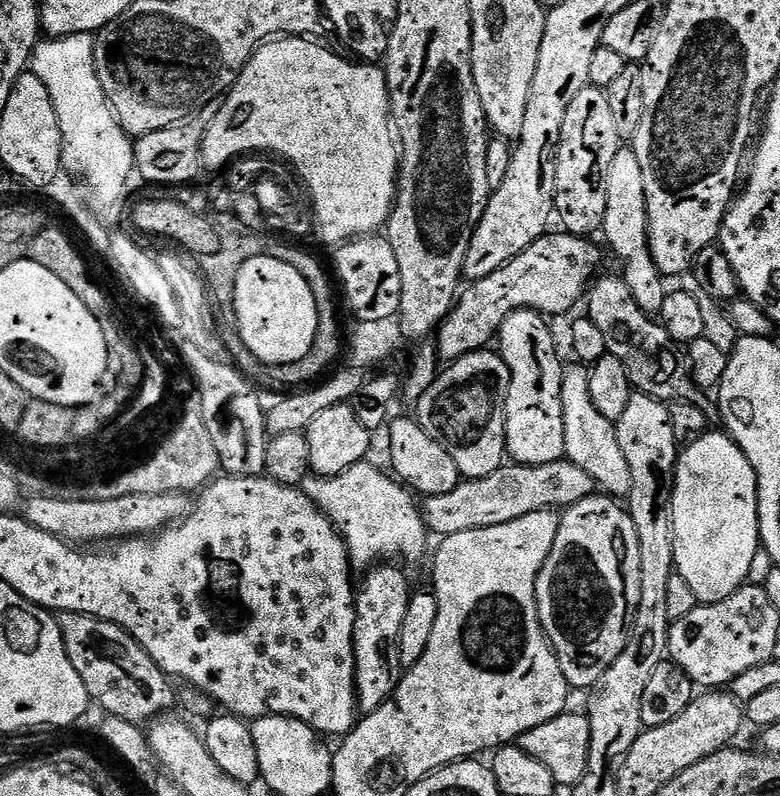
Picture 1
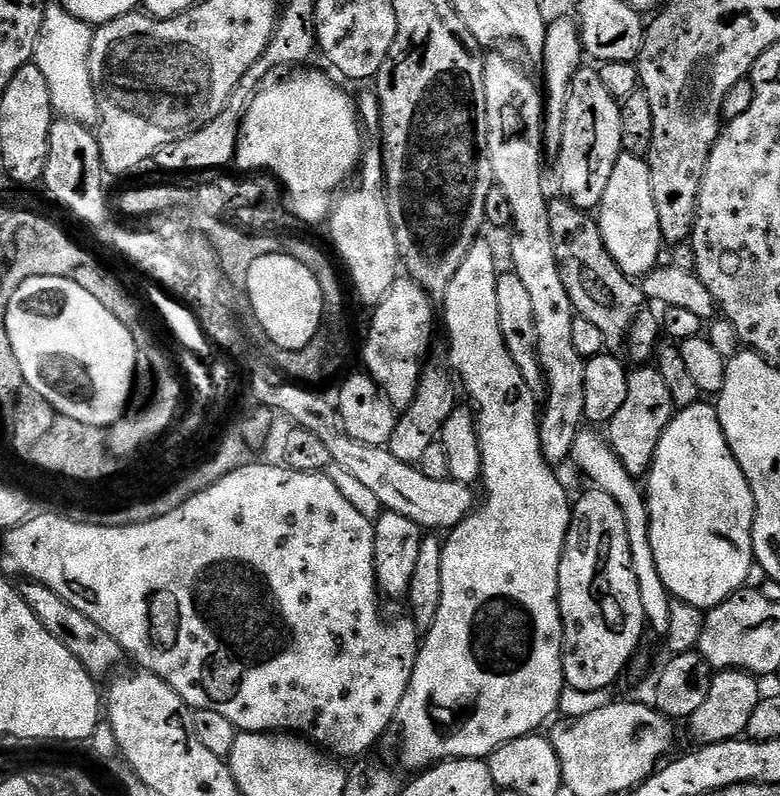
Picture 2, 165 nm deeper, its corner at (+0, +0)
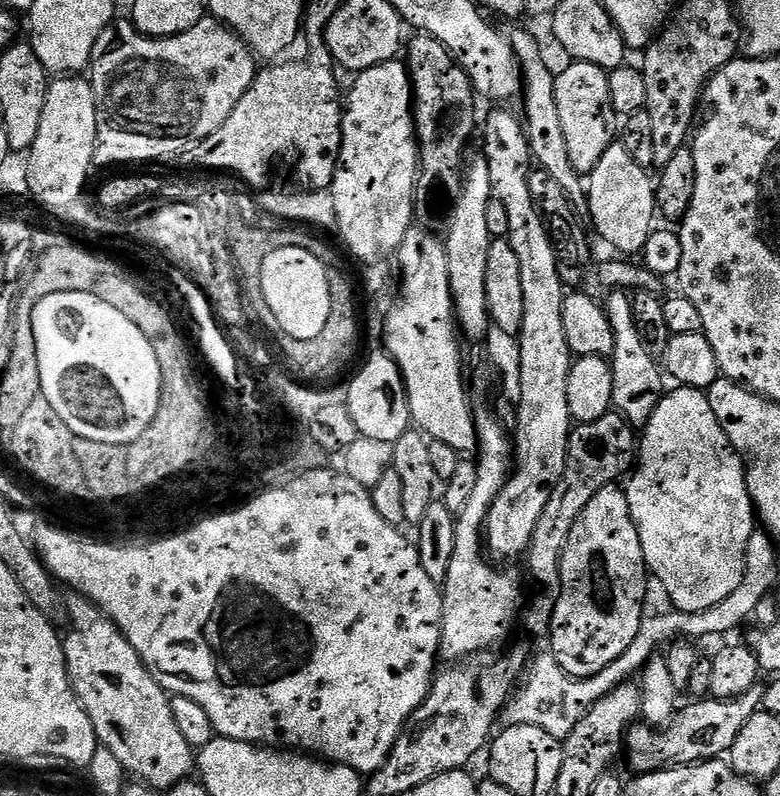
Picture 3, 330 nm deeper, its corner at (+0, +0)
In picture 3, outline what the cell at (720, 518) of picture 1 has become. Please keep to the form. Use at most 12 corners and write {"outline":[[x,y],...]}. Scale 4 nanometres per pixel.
{"outline":[[673,387],[626,484],[677,612],[744,582],[758,517],[707,395]]}

